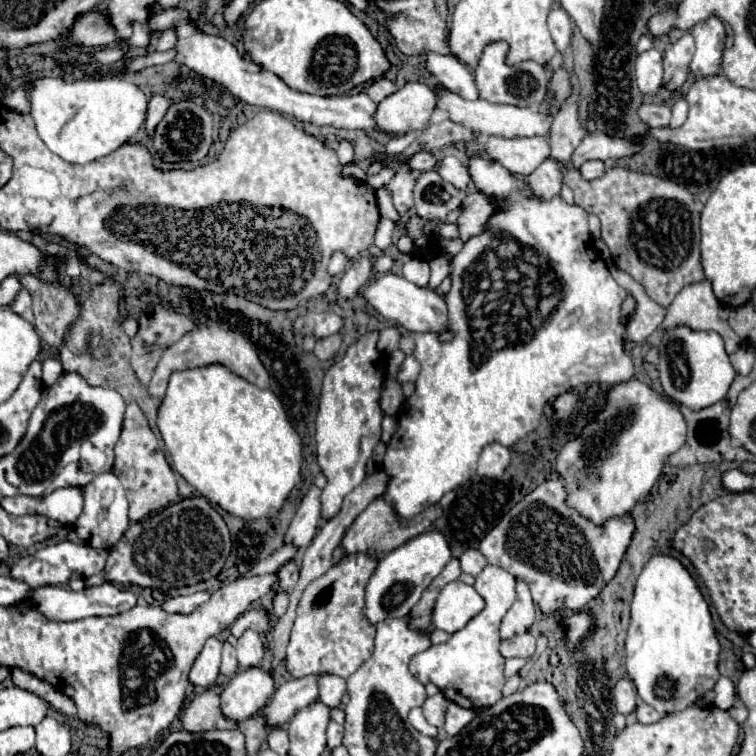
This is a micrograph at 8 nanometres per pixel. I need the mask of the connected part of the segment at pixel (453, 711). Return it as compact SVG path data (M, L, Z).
M449 704L447 712L445 712L445 726L443 730L447 732L447 736L455 736L463 726L467 726L473 720L475 712L473 710L465 710L457 704Z

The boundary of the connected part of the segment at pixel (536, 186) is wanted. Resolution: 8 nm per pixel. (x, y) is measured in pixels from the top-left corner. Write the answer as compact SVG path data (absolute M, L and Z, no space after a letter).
M553 158L545 160L533 174L527 176L531 190L533 190L539 198L543 198L543 200L549 200L549 198L557 196L559 190L561 190L561 186L563 186L561 168L563 168L561 162L553 160Z

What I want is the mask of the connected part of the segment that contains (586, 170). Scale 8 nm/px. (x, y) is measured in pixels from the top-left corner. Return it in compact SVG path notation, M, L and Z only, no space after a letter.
M589 160L579 170L581 170L581 174L583 174L585 180L595 180L595 178L599 178L599 176L605 174L605 168L603 168L601 160Z

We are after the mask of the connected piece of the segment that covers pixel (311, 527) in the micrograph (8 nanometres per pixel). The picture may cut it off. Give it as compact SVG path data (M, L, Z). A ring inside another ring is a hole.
M311 486L285 534L285 544L293 544L297 548L305 548L311 544L311 540L317 532L319 520L321 520L319 496L321 496L321 490L317 486Z

